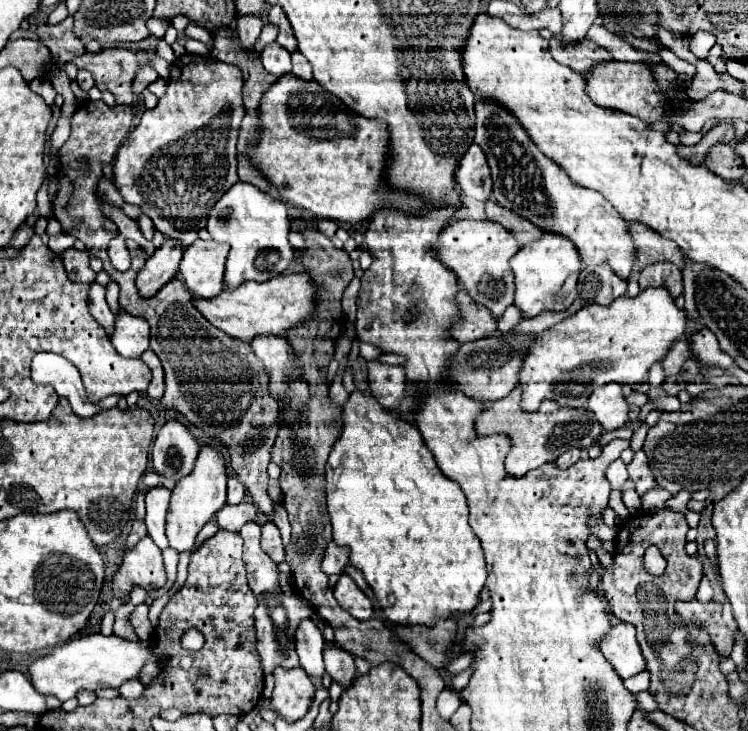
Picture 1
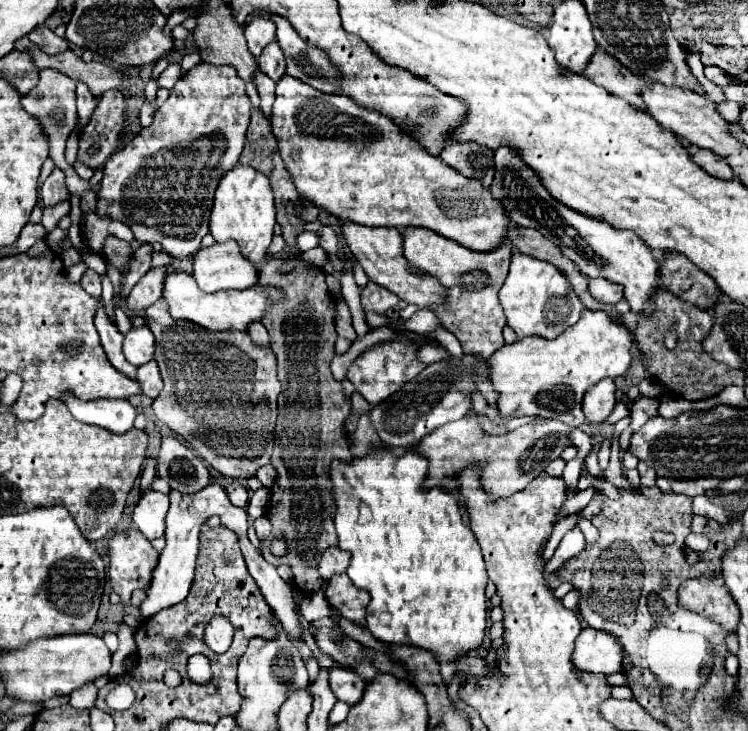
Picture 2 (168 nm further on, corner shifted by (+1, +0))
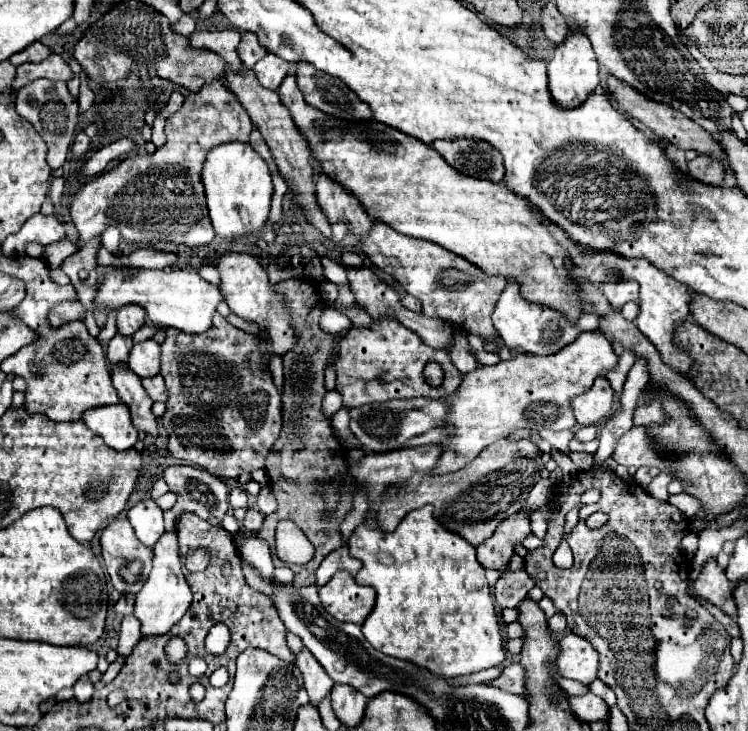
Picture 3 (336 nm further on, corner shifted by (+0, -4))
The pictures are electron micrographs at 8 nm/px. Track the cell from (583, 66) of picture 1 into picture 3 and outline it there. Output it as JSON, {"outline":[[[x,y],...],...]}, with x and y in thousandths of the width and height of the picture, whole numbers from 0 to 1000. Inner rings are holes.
{"outline":[[[813,105],[816,111],[816,127],[821,127],[821,138],[826,141],[826,146],[845,163],[853,163],[856,168],[861,168],[869,179],[874,179],[882,190],[888,193],[896,193],[898,198],[904,198],[906,204],[912,207],[920,207],[920,204],[928,204],[933,207],[936,212],[947,212],[947,215],[955,215],[960,220],[965,220],[965,226],[971,228],[971,237],[976,237],[976,226],[971,223],[971,215],[968,215],[968,201],[949,185],[944,182],[936,171],[930,171],[928,166],[922,166],[920,160],[904,155],[904,149],[898,149],[896,144],[888,144],[888,141],[877,141],[877,138],[869,138],[866,133],[858,133],[850,122],[842,122],[842,116],[832,116],[829,111],[821,111],[821,105]]]}

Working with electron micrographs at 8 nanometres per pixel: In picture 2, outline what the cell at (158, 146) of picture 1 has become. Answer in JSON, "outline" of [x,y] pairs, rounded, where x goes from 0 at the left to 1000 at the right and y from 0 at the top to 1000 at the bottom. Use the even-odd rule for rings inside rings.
{"outline":[[[263,86],[226,124],[226,135],[207,152],[205,168],[180,182],[167,201],[143,218],[135,261],[130,267],[130,294],[146,294],[148,300],[172,308],[186,332],[213,330],[234,354],[247,354],[263,346],[269,327],[277,321],[287,259],[295,242],[317,226],[322,212],[336,160],[333,155],[336,135],[328,127],[328,111],[311,92]]]}

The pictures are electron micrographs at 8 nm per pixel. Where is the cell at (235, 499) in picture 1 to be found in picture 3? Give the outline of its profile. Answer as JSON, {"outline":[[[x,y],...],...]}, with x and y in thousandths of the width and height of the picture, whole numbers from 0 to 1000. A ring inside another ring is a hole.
{"outline":[[[313,666],[310,674],[307,674],[307,691],[316,696],[316,694],[329,694],[332,691],[332,680],[326,674],[324,666]]]}

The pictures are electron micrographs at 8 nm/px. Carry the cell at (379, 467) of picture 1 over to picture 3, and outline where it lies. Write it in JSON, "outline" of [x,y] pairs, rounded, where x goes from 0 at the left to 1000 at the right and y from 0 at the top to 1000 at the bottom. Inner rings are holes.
{"outline":[[[578,691],[548,699],[527,729],[513,729],[505,718],[500,718],[500,707],[492,705],[471,729],[465,746],[468,756],[487,770],[476,795],[503,806],[500,836],[484,855],[484,866],[500,888],[513,896],[548,904],[588,926],[628,923],[674,907],[676,871],[671,869],[671,855],[647,789],[647,776],[639,773],[636,751],[623,737],[596,726],[578,707]]]}

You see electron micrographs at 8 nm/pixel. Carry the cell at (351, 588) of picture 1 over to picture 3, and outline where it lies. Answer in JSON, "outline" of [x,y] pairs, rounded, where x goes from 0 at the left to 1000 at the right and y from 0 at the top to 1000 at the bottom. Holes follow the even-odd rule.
{"outline":[[[452,781],[428,806],[428,822],[447,847],[484,855],[503,825],[503,808],[479,800],[465,781]]]}

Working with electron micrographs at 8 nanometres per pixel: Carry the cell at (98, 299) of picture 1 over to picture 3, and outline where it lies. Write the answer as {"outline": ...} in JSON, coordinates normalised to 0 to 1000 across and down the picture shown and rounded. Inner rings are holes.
{"outline":[[[150,502],[150,524],[158,535],[160,551],[174,560],[176,581],[195,595],[211,595],[211,579],[203,565],[203,546],[190,532],[187,516],[179,516],[174,502]]]}

